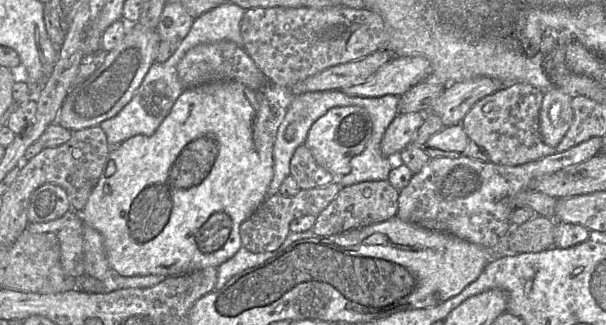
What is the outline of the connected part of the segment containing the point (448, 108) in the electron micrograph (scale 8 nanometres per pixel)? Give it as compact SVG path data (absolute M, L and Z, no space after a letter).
M487 76L450 84L429 113L438 115L445 127L461 124L475 103L505 86L501 80Z

